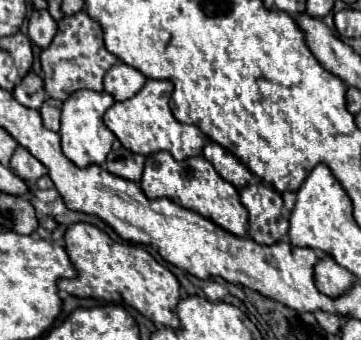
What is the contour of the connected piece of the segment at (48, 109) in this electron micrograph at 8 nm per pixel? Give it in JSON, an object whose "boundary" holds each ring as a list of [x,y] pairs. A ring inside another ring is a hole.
{"boundary":[[[47,99],[43,105],[41,105],[41,109],[39,109],[39,113],[41,113],[41,117],[43,117],[43,125],[47,127],[47,129],[51,129],[51,131],[59,131],[59,119],[61,119],[61,101],[57,101],[57,99]]]}

